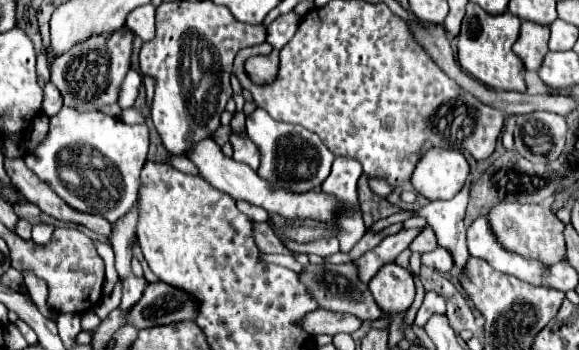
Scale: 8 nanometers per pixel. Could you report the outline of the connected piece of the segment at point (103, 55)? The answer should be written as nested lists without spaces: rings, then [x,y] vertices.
[[[122,27],[114,35],[90,37],[86,43],[78,43],[78,47],[66,51],[66,55],[58,55],[50,65],[50,81],[62,93],[64,105],[78,111],[98,111],[102,105],[116,103],[118,89],[132,65],[132,41],[134,33]]]

